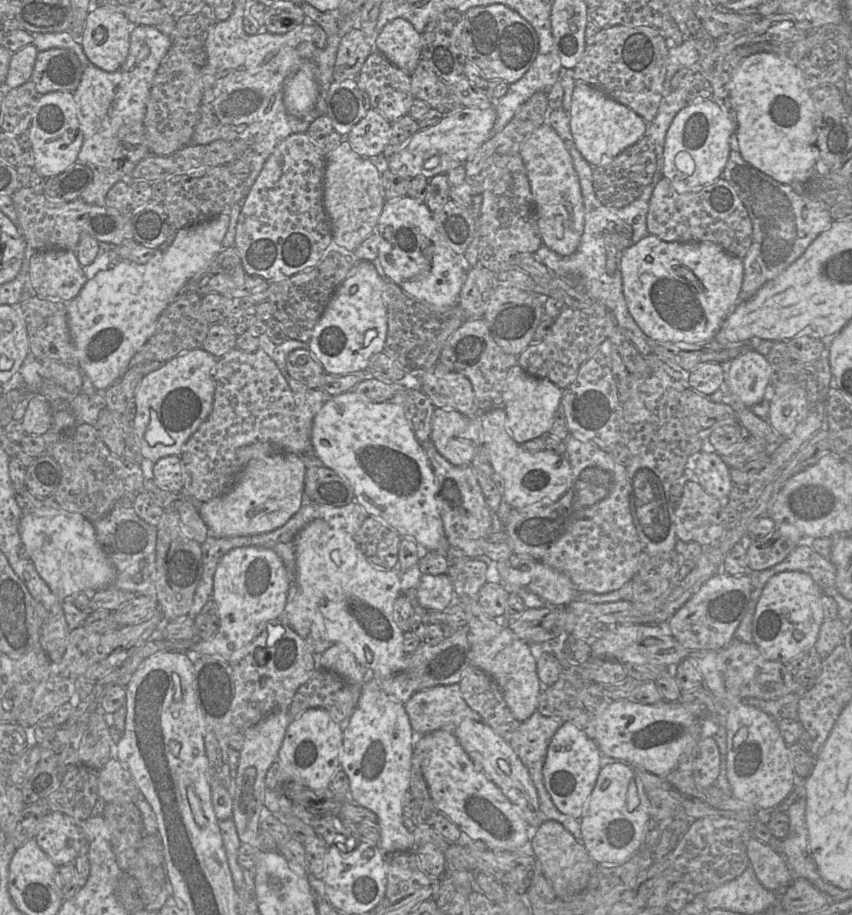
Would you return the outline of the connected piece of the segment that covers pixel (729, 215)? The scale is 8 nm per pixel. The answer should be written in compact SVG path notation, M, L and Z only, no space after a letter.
M662 177L654 187L647 214L648 233L666 242L711 242L743 259L752 244L752 222L734 188L722 177L697 191L679 192Z

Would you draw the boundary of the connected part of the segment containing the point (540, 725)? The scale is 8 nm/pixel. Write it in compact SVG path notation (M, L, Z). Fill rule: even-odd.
M535 711L527 720L520 723L517 731L509 743L515 753L521 759L522 763L528 769L530 777L536 787L539 797L539 806L542 812L542 821L555 820L561 823L574 836L577 842L583 845L579 819L575 819L570 815L561 813L554 805L544 785L543 765L547 749L552 737L559 729L559 727L564 723L565 722L561 719L560 716L547 717L543 716L540 712Z

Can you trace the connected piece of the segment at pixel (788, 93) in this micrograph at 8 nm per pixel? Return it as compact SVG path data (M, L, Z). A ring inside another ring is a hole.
M760 52L743 59L730 81L728 97L737 113L736 139L742 158L775 181L792 185L805 182L815 173L819 149L815 131L815 109L811 91L796 64L775 53Z

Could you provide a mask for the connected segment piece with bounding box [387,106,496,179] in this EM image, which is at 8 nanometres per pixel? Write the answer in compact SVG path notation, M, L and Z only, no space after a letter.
M494 106L479 109L461 107L456 112L444 115L438 124L419 130L406 144L388 157L387 169L406 178L424 176L427 179L439 174L446 174L472 157L492 134L496 120Z

